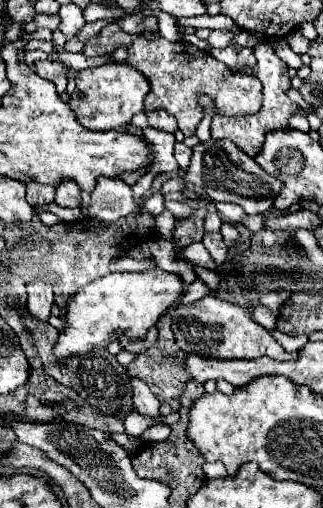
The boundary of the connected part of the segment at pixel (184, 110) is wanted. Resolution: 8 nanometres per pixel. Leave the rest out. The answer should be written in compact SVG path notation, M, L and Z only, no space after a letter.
M154 16L144 18L144 32L136 38L132 46L128 46L126 64L142 72L150 84L150 92L144 100L144 112L166 110L178 120L180 130L184 136L192 136L196 126L204 118L204 106L200 104L200 96L208 94L214 102L214 110L218 116L254 116L262 108L262 84L254 76L230 72L226 64L220 64L210 52L200 50L192 44L178 44L168 42L164 36L156 36L150 40L152 34L158 34L158 20Z

